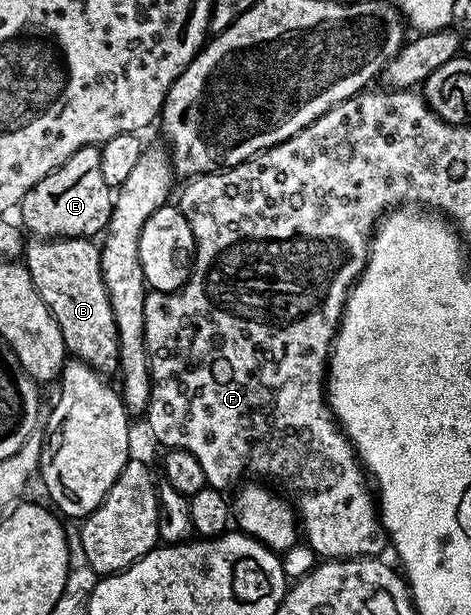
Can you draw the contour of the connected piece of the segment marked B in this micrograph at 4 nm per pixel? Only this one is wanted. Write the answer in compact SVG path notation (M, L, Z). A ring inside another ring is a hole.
M87 238L37 240L34 243L26 251L25 262L43 304L47 304L51 316L55 316L59 324L59 332L63 332L66 351L74 359L88 364L96 374L116 375L121 368L119 332L105 283L101 246Z

